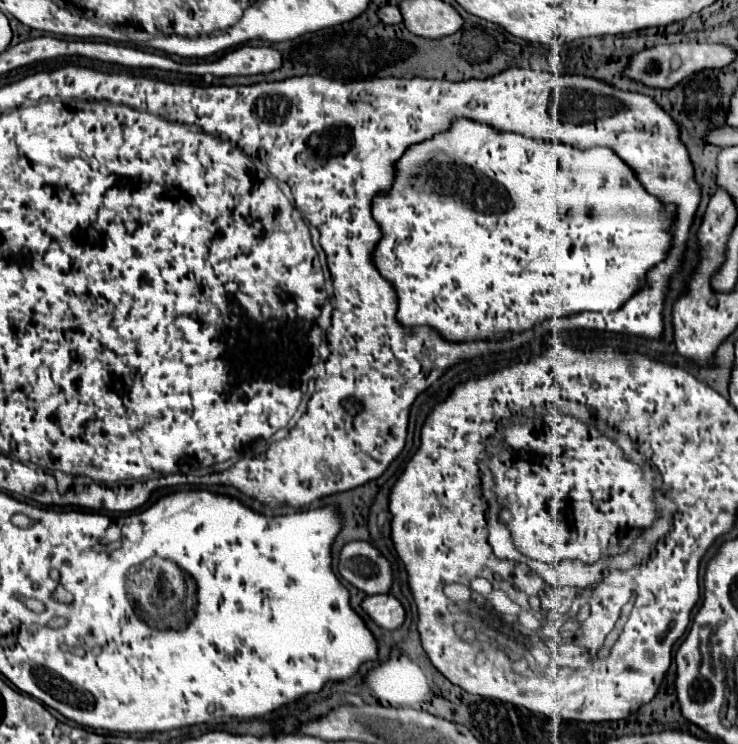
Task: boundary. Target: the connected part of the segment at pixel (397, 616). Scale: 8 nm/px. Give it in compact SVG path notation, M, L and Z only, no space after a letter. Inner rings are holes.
M376 594L376 596L366 596L362 602L362 608L368 612L368 616L380 624L382 628L396 630L404 624L406 612L402 602L394 594Z

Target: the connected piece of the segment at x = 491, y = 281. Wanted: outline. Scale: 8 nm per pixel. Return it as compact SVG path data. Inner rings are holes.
M458 116L456 120L450 122L448 130L438 132L432 138L406 148L406 152L394 166L392 188L386 192L378 192L374 196L372 216L382 230L382 238L378 240L378 244L372 252L372 260L378 268L378 272L386 280L390 280L390 284L394 286L394 290L398 294L396 320L400 320L400 324L406 328L430 326L444 340L458 344L458 342L478 342L478 340L484 340L484 342L510 340L512 336L516 336L524 330L536 328L538 322L544 322L548 318L566 318L566 316L572 316L574 312L616 312L626 300L630 300L636 292L646 288L648 272L666 260L668 250L672 246L670 230L672 230L672 224L676 218L676 206L664 204L662 200L658 200L656 196L646 192L646 188L638 180L636 172L632 172L632 168L610 148L578 150L568 144L556 144L550 140L528 138L518 132L502 132L490 124Z

